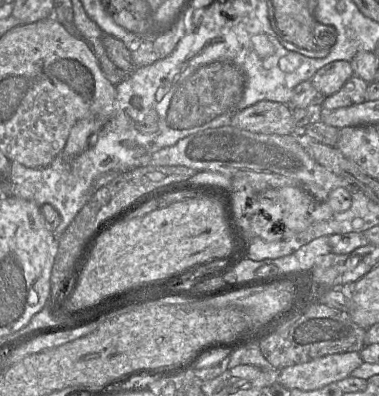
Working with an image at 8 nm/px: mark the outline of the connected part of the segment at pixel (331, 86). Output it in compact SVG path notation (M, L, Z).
M339 60L320 68L311 78L311 82L317 91L328 97L338 92L353 75L351 63Z

